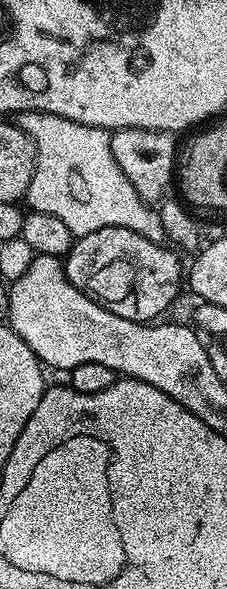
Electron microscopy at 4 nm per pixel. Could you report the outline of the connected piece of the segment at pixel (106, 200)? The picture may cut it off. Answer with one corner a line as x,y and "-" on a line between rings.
20,112
17,123
25,134
29,134
35,147
35,173
25,197
30,211
54,214
76,230
117,226
133,230
158,244
163,244
168,236
180,253
198,253
201,247
199,224
190,216
192,213
178,199
170,198
158,205
159,216
155,212
147,212
148,205
139,197
137,190
133,190
129,178
121,174
117,158
113,158
108,129
85,126
48,112

